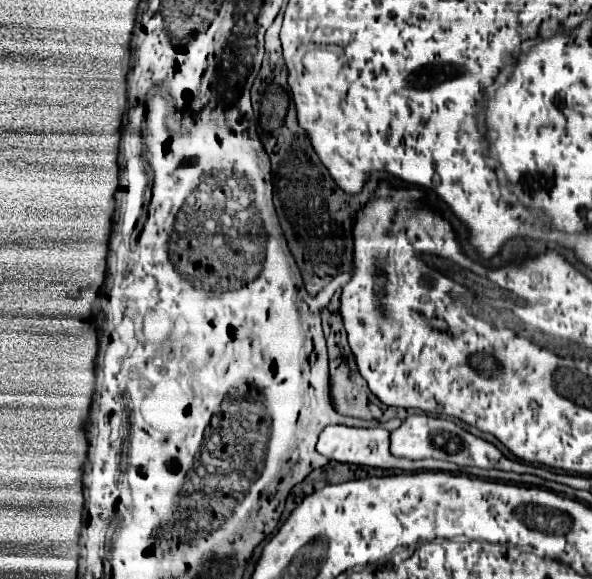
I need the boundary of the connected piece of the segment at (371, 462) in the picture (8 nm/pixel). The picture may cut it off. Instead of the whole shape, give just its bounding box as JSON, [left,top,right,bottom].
[317,424,505,480]

